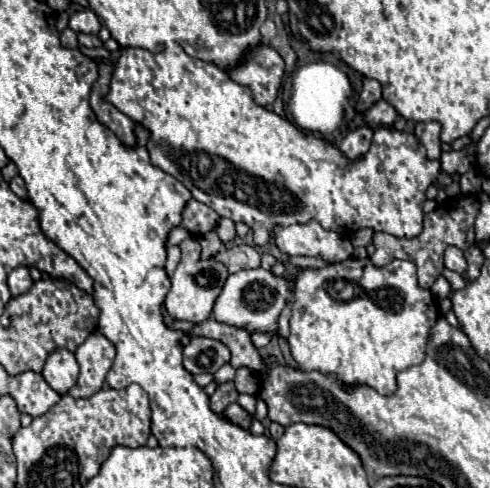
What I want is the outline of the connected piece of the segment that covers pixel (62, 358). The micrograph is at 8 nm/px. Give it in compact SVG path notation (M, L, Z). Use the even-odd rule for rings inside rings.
M68 350L52 352L46 360L42 376L54 392L58 392L60 396L68 394L78 380L78 362L74 354Z

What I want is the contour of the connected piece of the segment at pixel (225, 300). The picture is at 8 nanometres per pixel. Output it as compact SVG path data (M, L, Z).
M264 268L240 270L240 272L228 276L228 282L224 284L224 288L220 292L220 298L214 304L212 316L218 322L246 328L250 332L276 330L278 328L278 316L284 310L288 296L290 296L290 284L284 276L276 276Z

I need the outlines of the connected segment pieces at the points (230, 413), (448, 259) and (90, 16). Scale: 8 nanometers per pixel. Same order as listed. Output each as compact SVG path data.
M234 402L232 406L228 406L228 410L224 410L224 416L228 418L228 420L232 420L234 424L238 424L238 426L242 426L242 428L250 428L250 424L254 422L254 416L252 414L248 414L238 402Z
M448 246L446 256L444 256L444 266L446 266L448 270L452 270L452 272L464 274L464 270L466 270L466 260L464 260L462 250L458 250L456 246Z
M84 10L80 12L80 16L72 16L70 18L70 28L74 32L86 32L86 34L98 34L98 30L102 28L98 22L98 16L92 10Z

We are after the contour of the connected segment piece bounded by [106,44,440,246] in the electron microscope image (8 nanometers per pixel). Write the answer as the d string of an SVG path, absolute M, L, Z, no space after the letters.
M168 44L160 54L124 48L106 98L132 122L150 130L148 150L154 166L180 180L198 202L214 208L222 218L244 222L252 230L256 246L270 242L274 226L308 224L310 220L318 220L322 228L346 238L360 228L372 228L396 238L414 238L422 232L422 206L428 186L438 180L440 160L428 160L422 142L410 132L376 128L370 150L356 160L348 160L338 146L302 134L276 112L256 104L248 86L236 84L218 66L188 56L178 44Z

